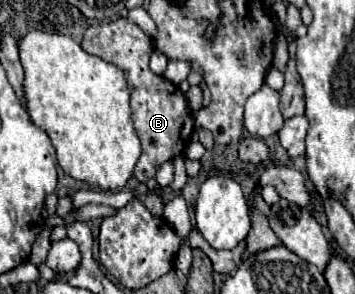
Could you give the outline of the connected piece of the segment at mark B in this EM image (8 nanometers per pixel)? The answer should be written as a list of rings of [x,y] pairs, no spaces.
[[[118,18],[108,24],[92,24],[82,38],[82,48],[88,54],[96,54],[106,62],[112,62],[120,70],[124,70],[128,88],[132,92],[132,122],[134,132],[142,142],[142,156],[134,166],[134,176],[140,182],[148,182],[156,176],[156,170],[166,160],[180,156],[186,146],[190,144],[190,136],[194,130],[194,116],[188,108],[186,96],[180,92],[178,86],[168,82],[162,76],[156,76],[148,68],[148,60],[152,54],[150,36],[142,32],[138,24],[128,22],[128,18]]]

